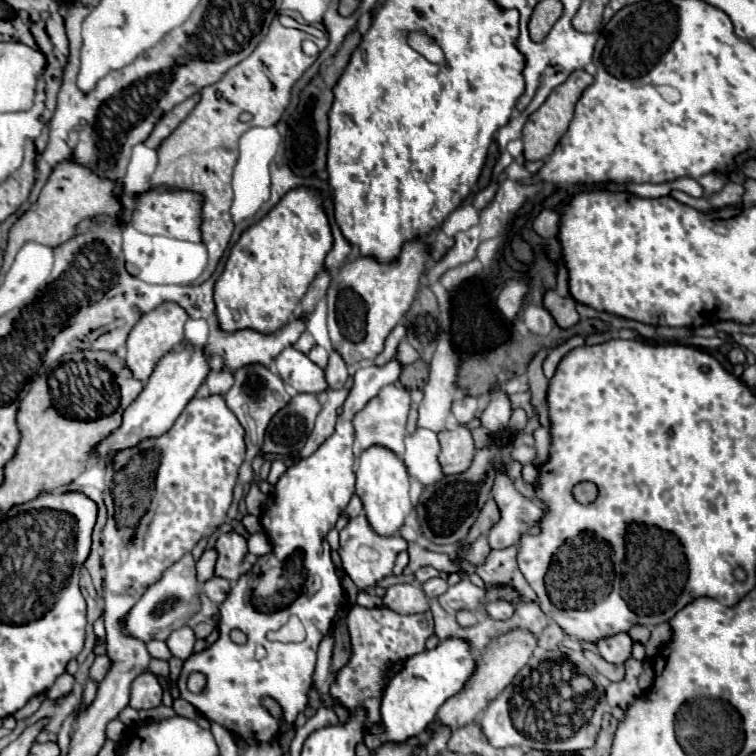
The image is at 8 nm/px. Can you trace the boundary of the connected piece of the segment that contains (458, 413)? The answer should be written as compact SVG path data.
M459 396L453 402L453 414L459 420L459 424L469 424L473 418L477 418L477 398Z

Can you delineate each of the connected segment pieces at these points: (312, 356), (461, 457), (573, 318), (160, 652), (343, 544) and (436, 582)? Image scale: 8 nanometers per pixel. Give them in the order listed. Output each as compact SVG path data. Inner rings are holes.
M313 346L311 348L311 352L307 354L309 356L309 360L313 362L313 364L317 364L319 368L325 368L325 364L327 364L327 350L325 348L321 348L321 346Z
M457 426L455 430L443 430L437 434L441 444L439 462L445 472L463 472L473 460L473 438L467 426Z
M549 290L543 296L543 306L549 310L549 314L555 318L555 322L561 328L569 328L569 326L577 324L577 320L579 320L579 314L575 310L577 304L575 304L575 300L571 296L563 298L555 290Z
M149 640L147 648L149 648L149 654L153 658L161 658L161 660L169 660L171 658L171 652L169 652L167 644L161 642L161 640Z
M363 514L355 516L355 518L349 518L347 526L339 532L341 566L347 572L347 576L357 584L359 590L363 590L367 586L373 586L379 580L383 580L385 576L389 576L393 566L395 566L397 554L403 552L403 550L407 550L407 542L399 534L395 534L395 536L377 536L371 530L371 526L369 526L369 522Z
M431 578L423 584L423 592L427 598L437 598L437 596L445 594L447 588L449 588L449 584L443 578Z

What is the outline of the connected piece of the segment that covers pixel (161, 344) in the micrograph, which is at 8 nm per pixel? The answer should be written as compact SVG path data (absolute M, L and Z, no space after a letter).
M161 304L159 308L145 314L135 324L135 328L131 330L131 334L127 338L127 358L125 358L125 366L129 368L129 372L135 380L147 382L147 378L151 376L159 358L165 356L167 352L175 350L179 344L183 344L183 326L185 326L187 318L189 316L185 316L185 310L177 308L177 304Z

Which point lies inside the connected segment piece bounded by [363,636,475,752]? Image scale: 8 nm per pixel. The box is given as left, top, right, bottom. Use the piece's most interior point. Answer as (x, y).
(413, 696)

